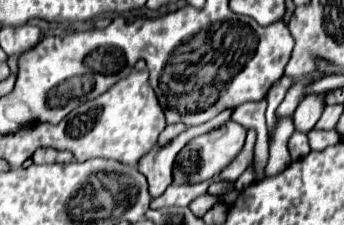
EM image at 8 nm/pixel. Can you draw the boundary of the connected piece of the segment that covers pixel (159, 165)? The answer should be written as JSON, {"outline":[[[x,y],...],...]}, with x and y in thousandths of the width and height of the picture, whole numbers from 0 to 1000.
{"outline":[[[654,484],[642,493],[619,538],[590,547],[578,564],[555,564],[549,582],[526,591],[520,609],[509,609],[497,636],[485,636],[480,653],[451,653],[439,680],[427,680],[427,698],[416,698],[416,716],[404,716],[404,760],[427,787],[433,804],[433,858],[439,876],[462,876],[480,858],[480,840],[497,822],[497,751],[503,751],[503,716],[509,689],[538,653],[538,636],[573,600],[590,600],[625,564],[654,556],[660,538],[672,538],[677,484]]]}

